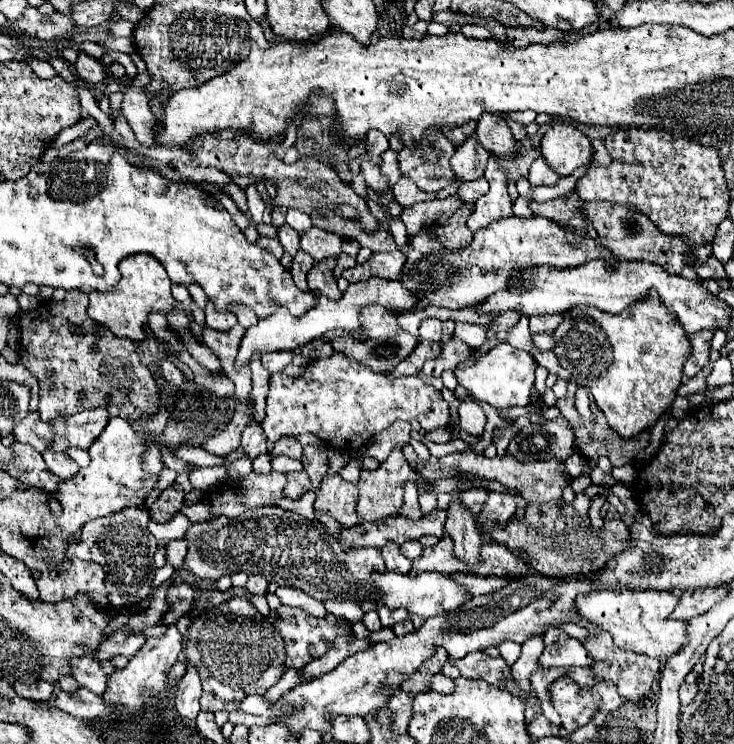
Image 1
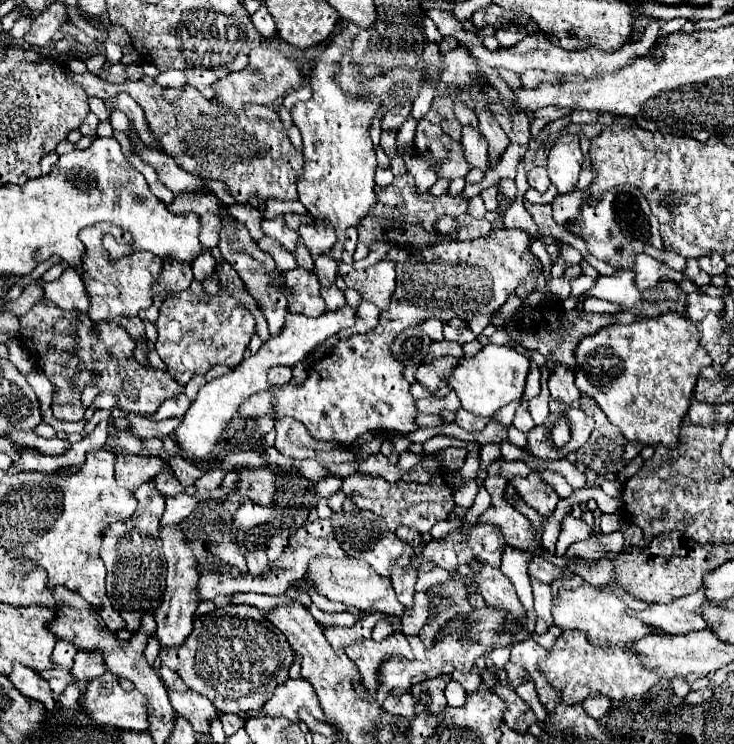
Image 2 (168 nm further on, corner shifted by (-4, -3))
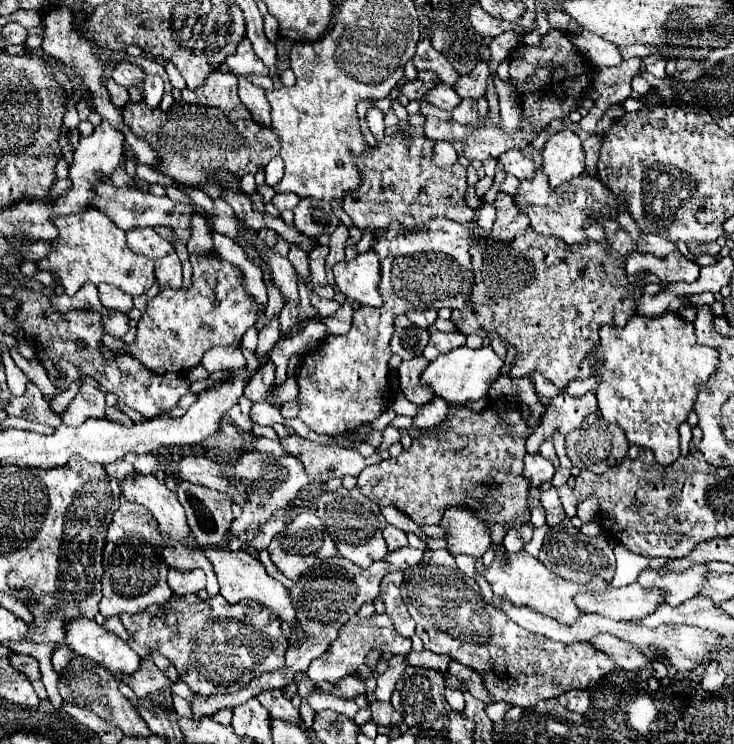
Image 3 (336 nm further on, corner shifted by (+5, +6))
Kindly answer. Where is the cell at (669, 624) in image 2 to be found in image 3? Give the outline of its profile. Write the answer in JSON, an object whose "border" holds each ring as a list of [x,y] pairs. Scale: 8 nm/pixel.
{"border":[[[632,582],[624,588],[606,588],[604,592],[586,594],[580,592],[574,596],[574,602],[580,612],[598,614],[612,620],[638,620],[656,608],[660,602],[660,592],[646,592],[640,584]]]}

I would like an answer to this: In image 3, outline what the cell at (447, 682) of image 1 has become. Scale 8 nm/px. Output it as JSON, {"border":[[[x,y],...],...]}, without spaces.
{"border":[[[446,690],[446,700],[448,700],[448,704],[454,708],[454,710],[458,710],[458,712],[462,712],[464,710],[464,694],[460,692],[460,690]]]}

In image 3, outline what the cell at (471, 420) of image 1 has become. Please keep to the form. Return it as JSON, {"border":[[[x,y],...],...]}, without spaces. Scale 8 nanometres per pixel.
{"border":[[[438,396],[426,404],[424,408],[418,410],[418,414],[414,416],[414,422],[412,426],[414,428],[420,428],[420,430],[426,430],[426,428],[432,428],[436,424],[440,424],[448,414],[448,402],[446,400],[440,400]]]}

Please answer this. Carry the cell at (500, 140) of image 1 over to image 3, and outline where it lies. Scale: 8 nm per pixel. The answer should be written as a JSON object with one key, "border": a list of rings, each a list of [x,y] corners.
{"border":[[[438,84],[436,88],[428,90],[426,102],[436,108],[442,108],[442,110],[452,110],[460,104],[460,96],[456,96],[454,88],[450,88],[448,84]]]}

